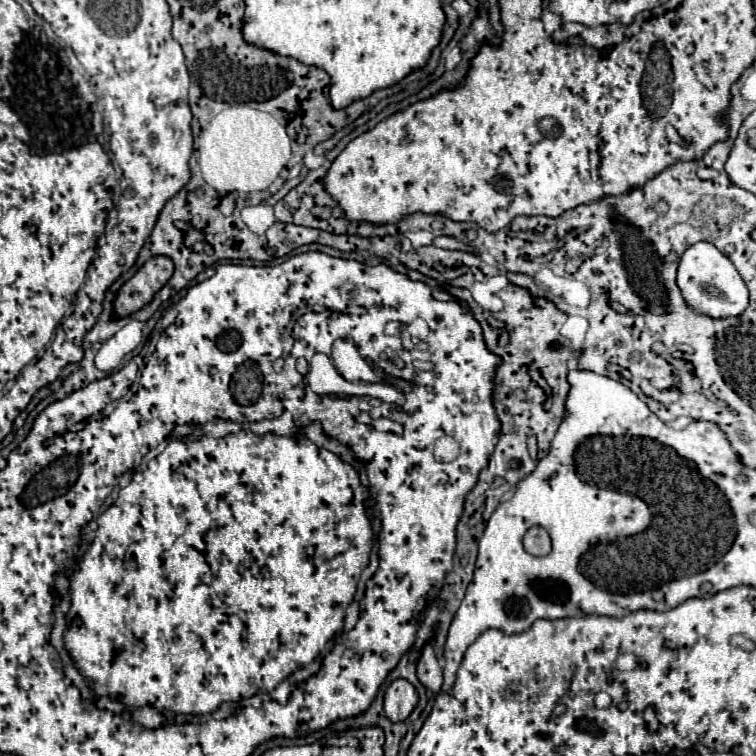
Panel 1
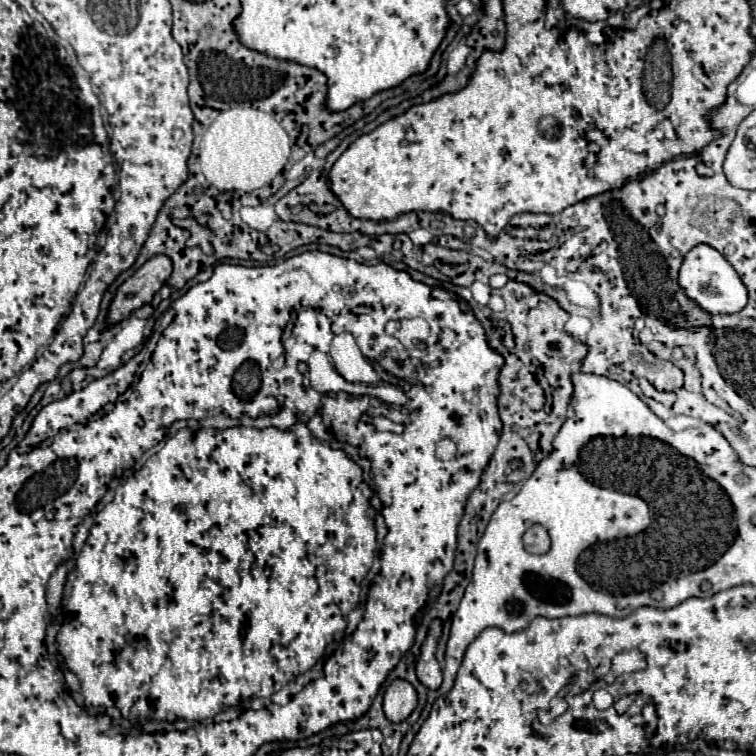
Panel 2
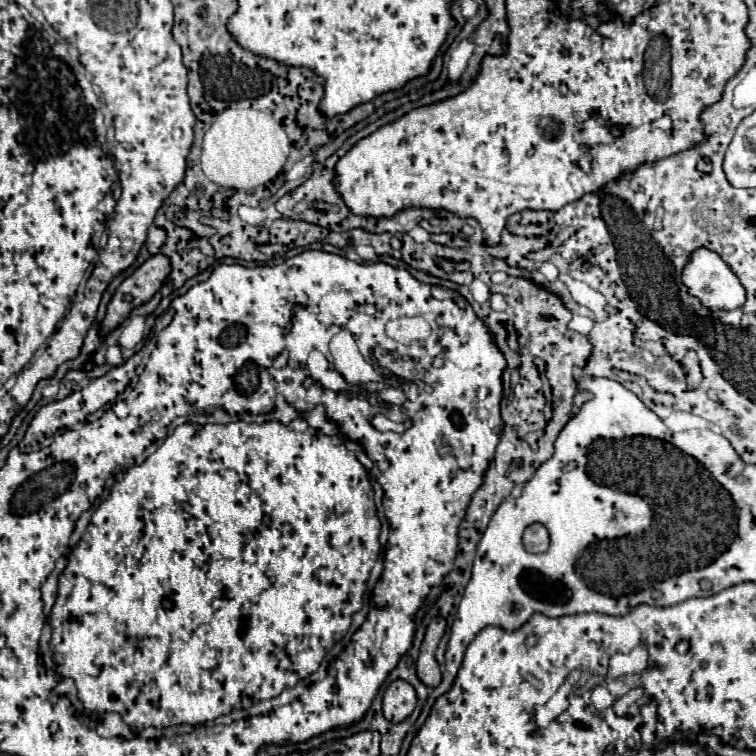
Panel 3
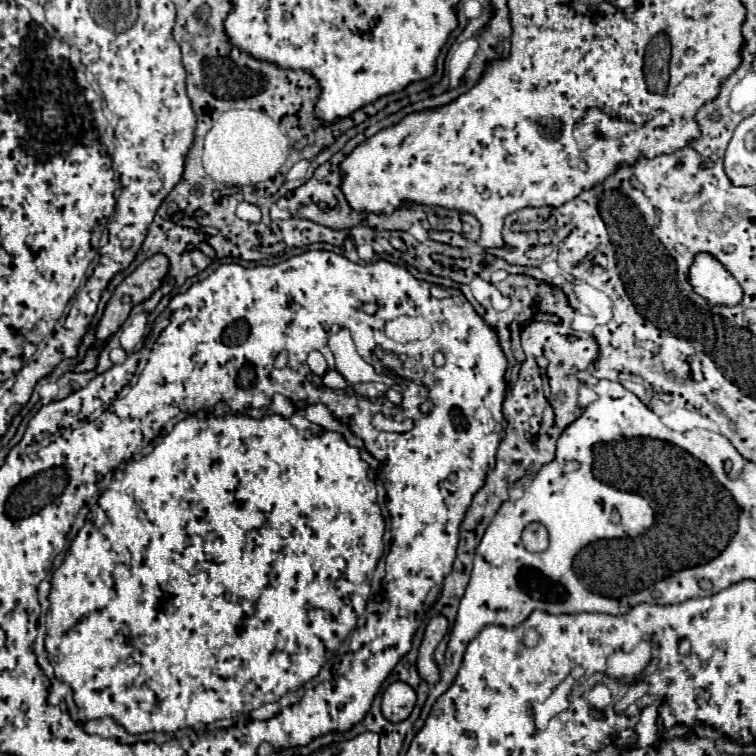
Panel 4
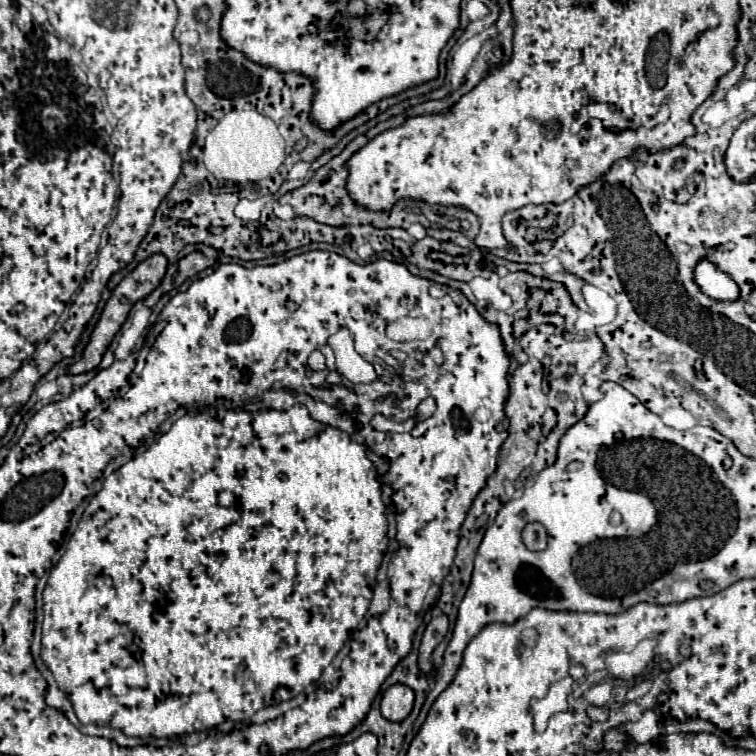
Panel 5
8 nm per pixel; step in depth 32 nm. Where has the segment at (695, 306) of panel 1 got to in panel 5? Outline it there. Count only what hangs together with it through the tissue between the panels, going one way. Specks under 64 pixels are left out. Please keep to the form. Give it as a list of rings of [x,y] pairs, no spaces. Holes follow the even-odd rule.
[[[702,258],[694,268],[694,282],[698,288],[718,302],[736,302],[740,300],[740,288],[738,284],[718,266],[706,258]]]

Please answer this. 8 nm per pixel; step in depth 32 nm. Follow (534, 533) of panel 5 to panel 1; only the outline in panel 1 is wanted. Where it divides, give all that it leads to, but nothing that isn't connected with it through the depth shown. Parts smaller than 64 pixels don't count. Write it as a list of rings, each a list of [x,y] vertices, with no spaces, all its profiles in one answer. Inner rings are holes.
[[[538,526],[530,528],[524,536],[524,548],[532,556],[548,556],[550,550],[552,550],[548,532],[544,528],[538,528]]]

